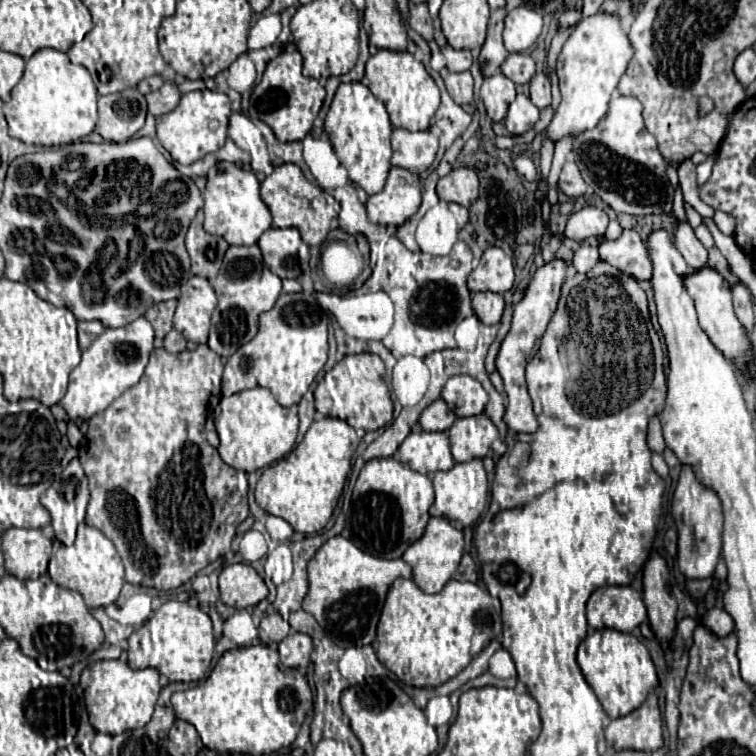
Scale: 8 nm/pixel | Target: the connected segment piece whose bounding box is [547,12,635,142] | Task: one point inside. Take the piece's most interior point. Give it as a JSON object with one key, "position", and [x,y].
{"position":[594,57]}

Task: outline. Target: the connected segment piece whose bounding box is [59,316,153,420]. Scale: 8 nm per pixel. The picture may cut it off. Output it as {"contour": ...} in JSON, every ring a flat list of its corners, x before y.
{"contour":[[143,316,131,322,129,326,107,328,87,350,83,350,79,366,69,374,67,394,59,402,67,416,89,420,91,416,103,412,115,398,121,396,121,392,139,382,151,350,153,328]]}

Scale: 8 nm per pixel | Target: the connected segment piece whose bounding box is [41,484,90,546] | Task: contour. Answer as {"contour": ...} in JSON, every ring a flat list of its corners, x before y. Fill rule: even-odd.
{"contour":[[57,484,51,486,51,488,41,496,41,504,49,510,49,514,51,514,51,518,53,518,51,524,53,524,53,530,55,530,55,538,61,540,65,546,71,546,71,544,74,544,77,527,79,522,83,522,85,519,89,499,90,497,87,497,87,492,85,492,85,496,75,496,73,502,71,502,71,500,65,498,63,490,61,490]]}

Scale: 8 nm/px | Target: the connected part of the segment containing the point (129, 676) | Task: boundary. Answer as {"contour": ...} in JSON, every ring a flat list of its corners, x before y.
{"contour":[[101,660,87,666,81,672,81,688,83,688,91,726,97,732,115,736,127,730,143,728,151,720,161,684,159,684,159,672,153,668,133,670,129,668,129,664,121,660]]}

